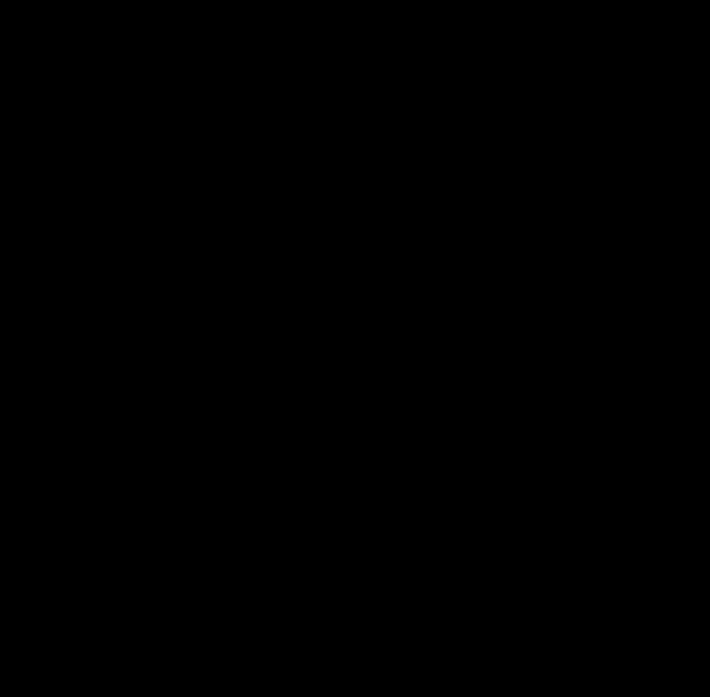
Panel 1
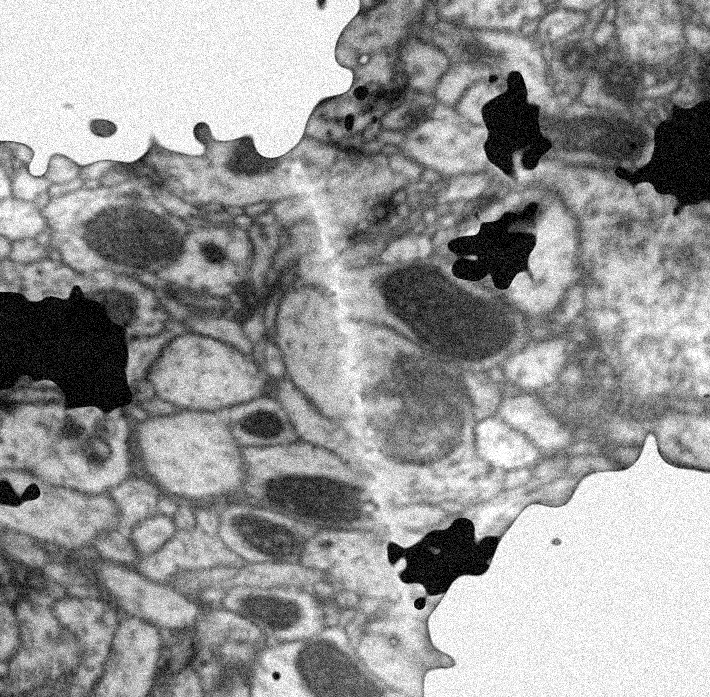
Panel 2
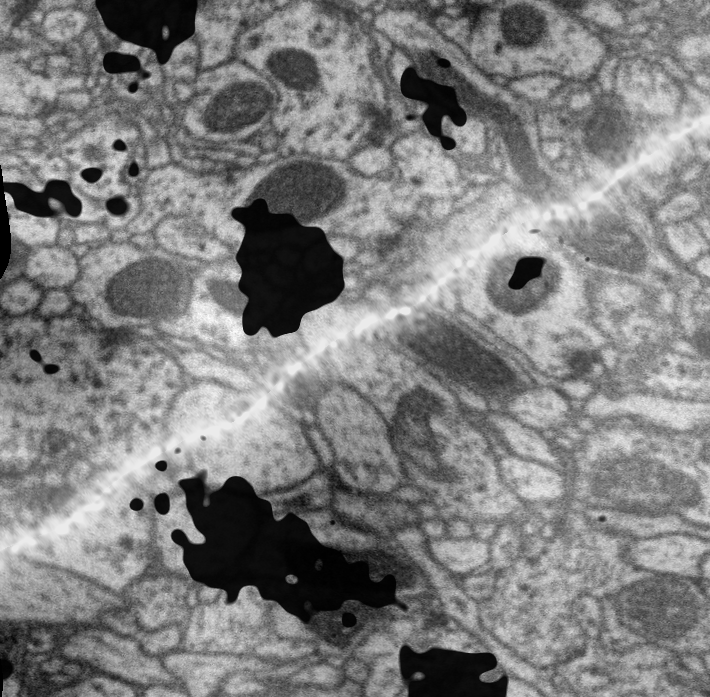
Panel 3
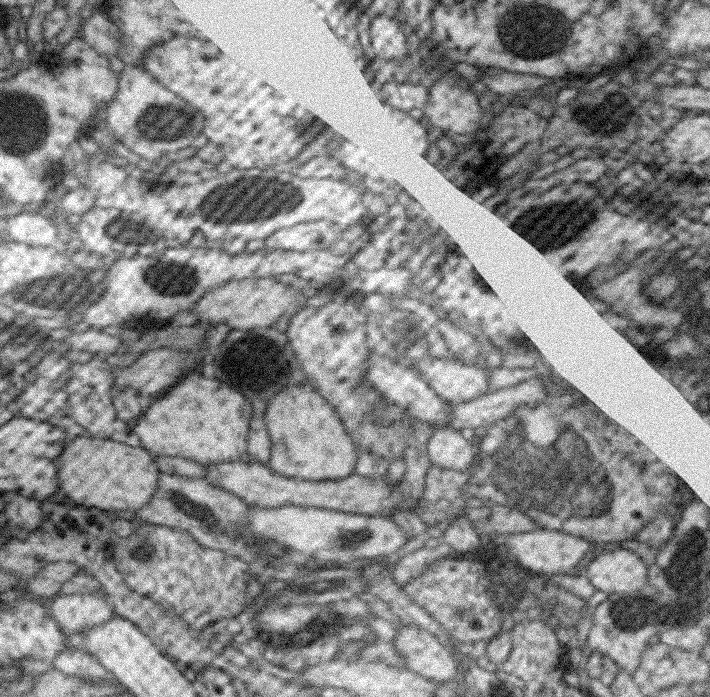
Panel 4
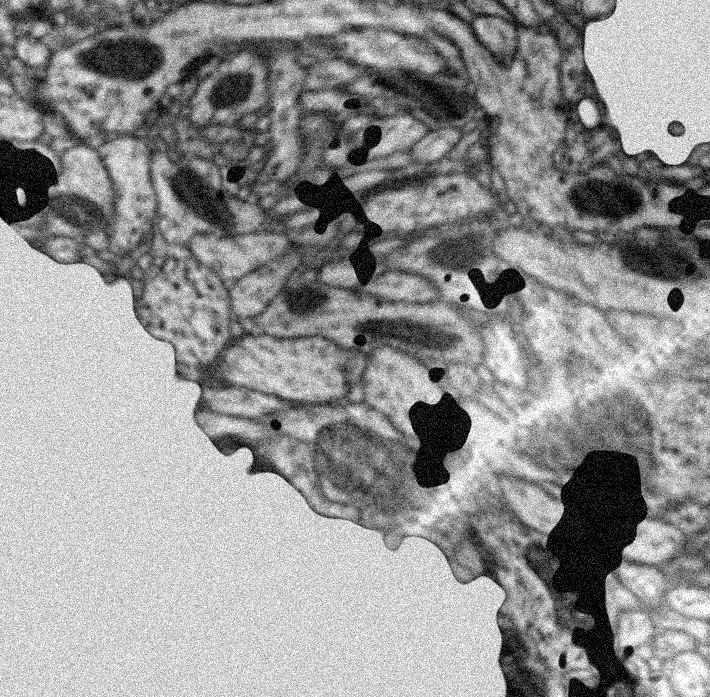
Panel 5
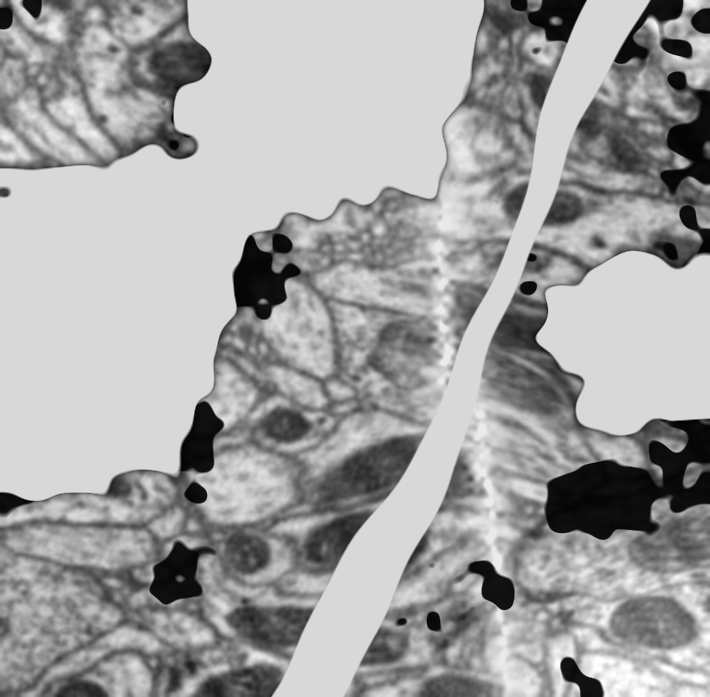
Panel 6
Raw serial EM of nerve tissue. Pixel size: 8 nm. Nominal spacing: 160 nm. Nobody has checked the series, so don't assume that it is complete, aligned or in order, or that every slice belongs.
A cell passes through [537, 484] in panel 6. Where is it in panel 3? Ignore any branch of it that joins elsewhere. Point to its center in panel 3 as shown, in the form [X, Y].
[461, 557]

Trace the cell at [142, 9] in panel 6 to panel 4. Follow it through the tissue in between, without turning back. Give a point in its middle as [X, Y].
[145, 17]

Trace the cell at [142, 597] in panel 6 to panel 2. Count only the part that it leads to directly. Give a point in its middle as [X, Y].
[203, 548]

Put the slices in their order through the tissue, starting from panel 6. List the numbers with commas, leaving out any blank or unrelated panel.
6, 2, 3, 4, 5

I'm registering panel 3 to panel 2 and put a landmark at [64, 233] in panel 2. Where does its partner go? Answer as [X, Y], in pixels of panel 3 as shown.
[110, 285]

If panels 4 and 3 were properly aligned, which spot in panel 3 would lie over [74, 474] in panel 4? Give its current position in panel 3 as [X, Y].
[132, 542]

